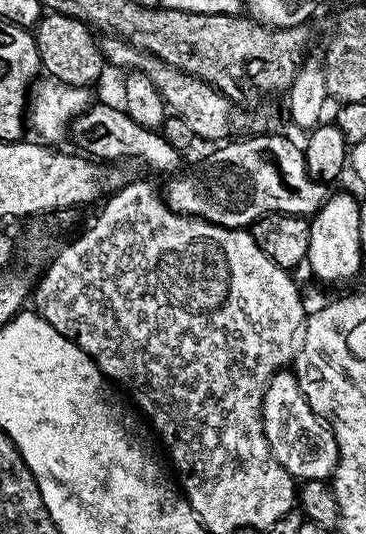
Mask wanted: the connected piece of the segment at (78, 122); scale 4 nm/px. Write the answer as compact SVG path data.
M90 104L86 106L85 111L71 123L71 138L73 134L73 142L80 148L86 155L92 156L97 160L104 160L106 163L115 164L121 159L130 158L133 162L142 162L149 170L158 170L159 173L165 174L164 176L172 176L182 169L181 154L164 138L164 133L156 130L148 130L139 124L135 124L135 120L131 120L131 116L127 116L124 109L120 105L117 106L96 106Z

